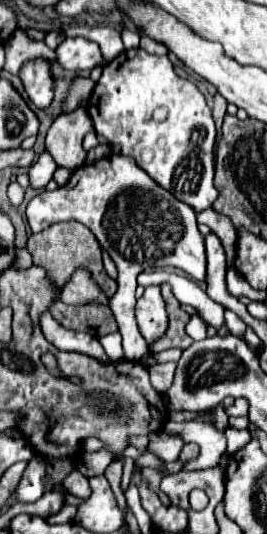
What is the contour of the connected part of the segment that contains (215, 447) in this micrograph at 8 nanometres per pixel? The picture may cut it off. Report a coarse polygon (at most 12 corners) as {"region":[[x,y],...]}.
{"region":[[166,423],[168,435],[200,445],[184,471],[218,467],[224,433],[204,423]]}

